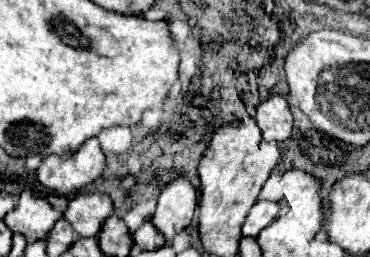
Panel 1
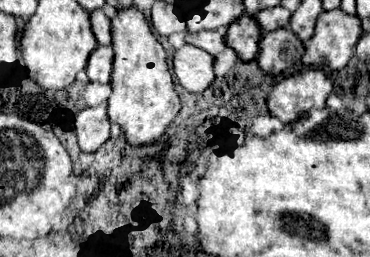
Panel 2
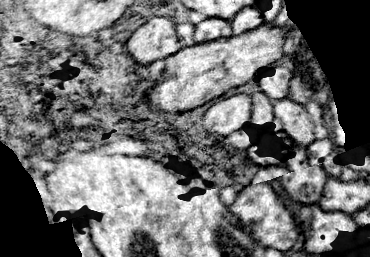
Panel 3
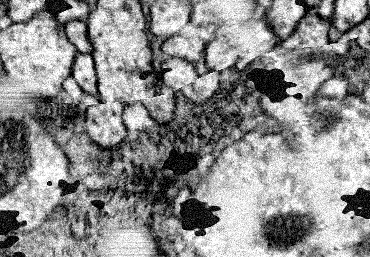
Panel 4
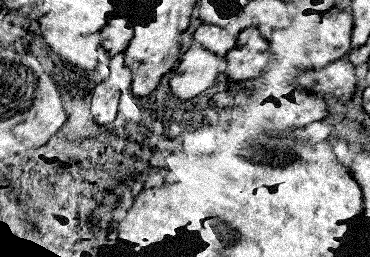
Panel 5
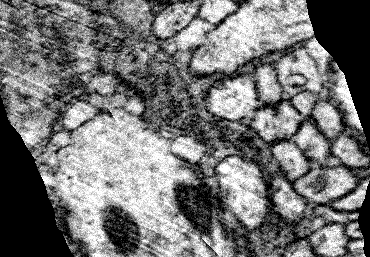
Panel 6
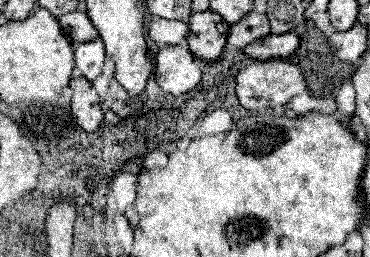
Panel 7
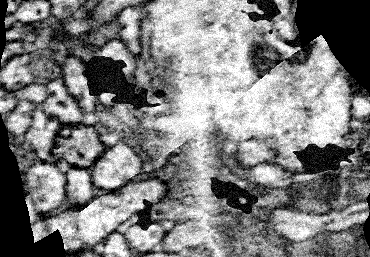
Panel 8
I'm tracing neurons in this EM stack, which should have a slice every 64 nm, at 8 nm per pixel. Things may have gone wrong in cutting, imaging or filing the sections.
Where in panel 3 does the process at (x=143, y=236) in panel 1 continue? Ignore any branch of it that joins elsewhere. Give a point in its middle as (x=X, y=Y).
(x=262, y=117)

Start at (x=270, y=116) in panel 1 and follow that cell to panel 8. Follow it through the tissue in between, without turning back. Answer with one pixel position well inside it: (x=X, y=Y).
(x=194, y=232)

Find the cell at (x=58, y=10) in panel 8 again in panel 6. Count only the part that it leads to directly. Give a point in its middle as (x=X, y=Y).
(x=299, y=256)

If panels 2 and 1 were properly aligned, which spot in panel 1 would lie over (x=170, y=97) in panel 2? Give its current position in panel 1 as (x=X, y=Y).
(x=211, y=173)

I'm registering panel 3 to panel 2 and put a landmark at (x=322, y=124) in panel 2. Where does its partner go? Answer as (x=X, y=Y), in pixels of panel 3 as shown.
(x=247, y=256)

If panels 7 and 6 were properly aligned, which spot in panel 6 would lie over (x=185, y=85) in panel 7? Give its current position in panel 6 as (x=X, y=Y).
(x=220, y=106)

